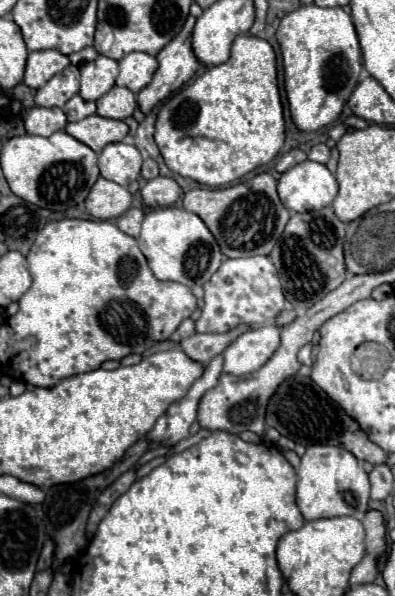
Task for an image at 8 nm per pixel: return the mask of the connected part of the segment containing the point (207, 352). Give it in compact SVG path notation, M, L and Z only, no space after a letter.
M240 325L236 327L234 331L230 333L224 333L224 335L202 335L202 333L196 333L192 337L186 337L180 341L180 349L196 363L202 363L206 365L214 355L222 353L226 349L226 345L238 337L242 331L246 331L248 327L246 325Z

